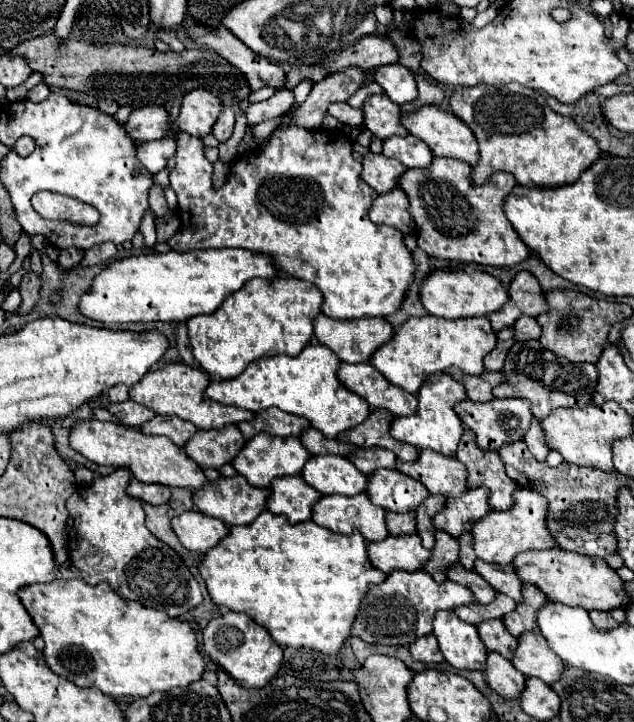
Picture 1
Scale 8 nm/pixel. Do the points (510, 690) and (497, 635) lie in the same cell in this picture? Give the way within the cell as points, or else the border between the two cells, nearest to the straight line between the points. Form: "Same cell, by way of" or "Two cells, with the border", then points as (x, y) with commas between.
Two cells, with the border (490, 651), (498, 652), (501, 656), (504, 656), (507, 660), (511, 661)

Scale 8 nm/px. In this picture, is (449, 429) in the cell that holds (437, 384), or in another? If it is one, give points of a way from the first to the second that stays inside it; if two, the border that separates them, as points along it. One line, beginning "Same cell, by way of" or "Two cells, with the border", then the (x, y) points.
Same cell, by way of (443, 407)

